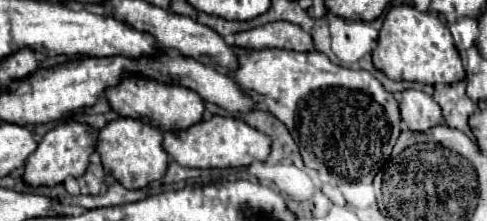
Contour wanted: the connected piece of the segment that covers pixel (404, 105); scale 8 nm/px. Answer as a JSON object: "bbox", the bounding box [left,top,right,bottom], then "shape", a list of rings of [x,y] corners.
{"bbox":[401,90,443,132],"shape":[[[405,90],[401,92],[401,118],[409,130],[425,132],[443,120],[441,106],[425,92]]]}

